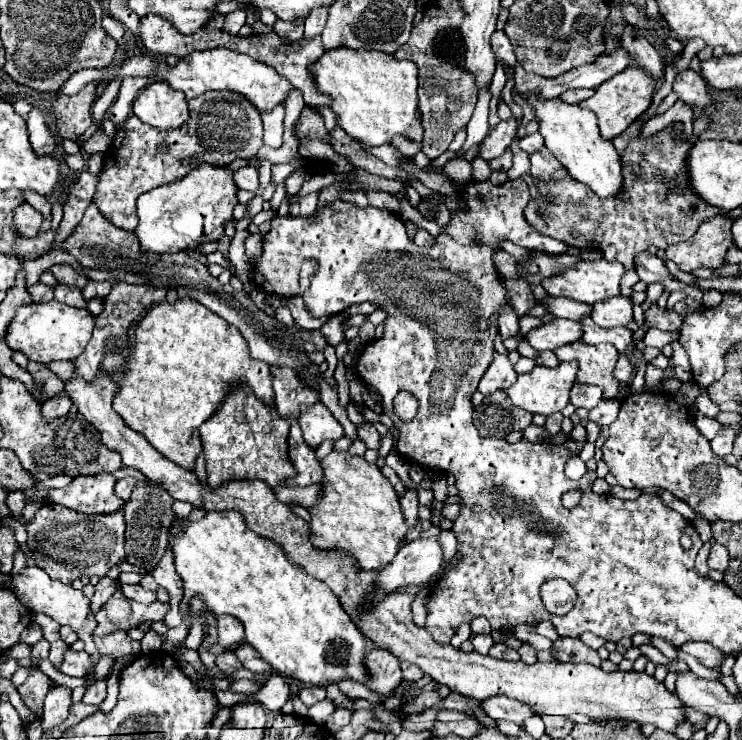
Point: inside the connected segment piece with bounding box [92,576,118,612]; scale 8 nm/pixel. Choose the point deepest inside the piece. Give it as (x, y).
(106, 587)

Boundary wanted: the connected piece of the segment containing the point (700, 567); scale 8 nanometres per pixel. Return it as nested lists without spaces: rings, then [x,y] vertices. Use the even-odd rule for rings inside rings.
[[[706,542],[702,548],[700,548],[700,552],[698,552],[698,558],[696,558],[696,570],[700,572],[700,574],[708,574],[708,552],[710,552],[710,548],[712,548],[712,544],[710,542]]]

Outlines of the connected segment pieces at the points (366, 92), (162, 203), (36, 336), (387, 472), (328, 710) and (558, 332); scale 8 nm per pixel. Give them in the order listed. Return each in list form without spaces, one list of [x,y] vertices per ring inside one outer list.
[[[334,48],[332,52],[324,52],[324,56],[312,66],[312,74],[314,74],[314,80],[318,82],[318,88],[320,92],[324,94],[330,94],[334,98],[332,102],[332,110],[336,112],[338,116],[338,124],[340,128],[344,128],[352,138],[368,144],[368,146],[382,146],[382,144],[390,144],[390,140],[394,136],[404,136],[408,140],[414,140],[414,142],[422,142],[422,118],[420,118],[420,108],[418,108],[418,68],[412,60],[396,60],[392,54],[386,54],[386,52],[352,52],[350,48]]]
[[[200,164],[200,168],[192,170],[182,180],[142,194],[138,198],[138,226],[134,230],[140,250],[152,254],[174,254],[204,242],[218,242],[224,234],[224,222],[232,218],[232,210],[238,204],[236,192],[238,188],[228,168]]]
[[[56,300],[42,302],[42,304],[28,304],[16,310],[16,316],[8,326],[6,344],[12,350],[20,350],[28,354],[30,360],[42,364],[48,364],[52,360],[76,360],[84,352],[92,336],[94,324],[96,324],[96,316],[90,314],[88,310],[72,308]]]
[[[384,466],[384,468],[382,468],[382,474],[392,482],[392,486],[396,488],[396,492],[402,496],[402,494],[404,494],[404,482],[400,480],[400,476],[398,476],[390,466]]]
[[[324,700],[320,704],[314,704],[310,710],[308,710],[308,718],[316,724],[322,724],[326,722],[326,718],[336,710],[336,706],[330,702],[330,700]]]
[[[556,318],[552,322],[544,324],[542,328],[526,334],[526,340],[530,342],[530,346],[540,352],[556,350],[558,346],[576,342],[580,338],[582,338],[582,324],[574,322],[574,320],[564,320],[564,318]]]

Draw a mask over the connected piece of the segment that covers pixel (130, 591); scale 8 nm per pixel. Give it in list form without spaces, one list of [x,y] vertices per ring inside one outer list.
[[[122,584],[120,586],[120,592],[130,598],[130,600],[136,600],[136,602],[142,602],[142,604],[150,604],[156,600],[156,592],[150,592],[142,586],[128,586],[128,584]]]

